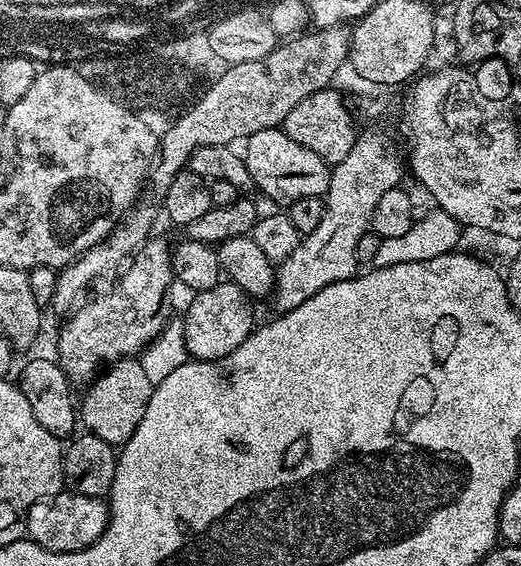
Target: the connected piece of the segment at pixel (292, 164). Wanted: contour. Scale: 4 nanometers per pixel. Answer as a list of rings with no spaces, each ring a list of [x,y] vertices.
[[[279,127],[261,129],[245,140],[245,158],[251,174],[252,184],[260,187],[271,199],[282,205],[290,205],[297,197],[326,196],[327,186],[331,180],[329,164],[317,153],[305,149],[305,145],[297,145],[293,137],[289,137]]]

